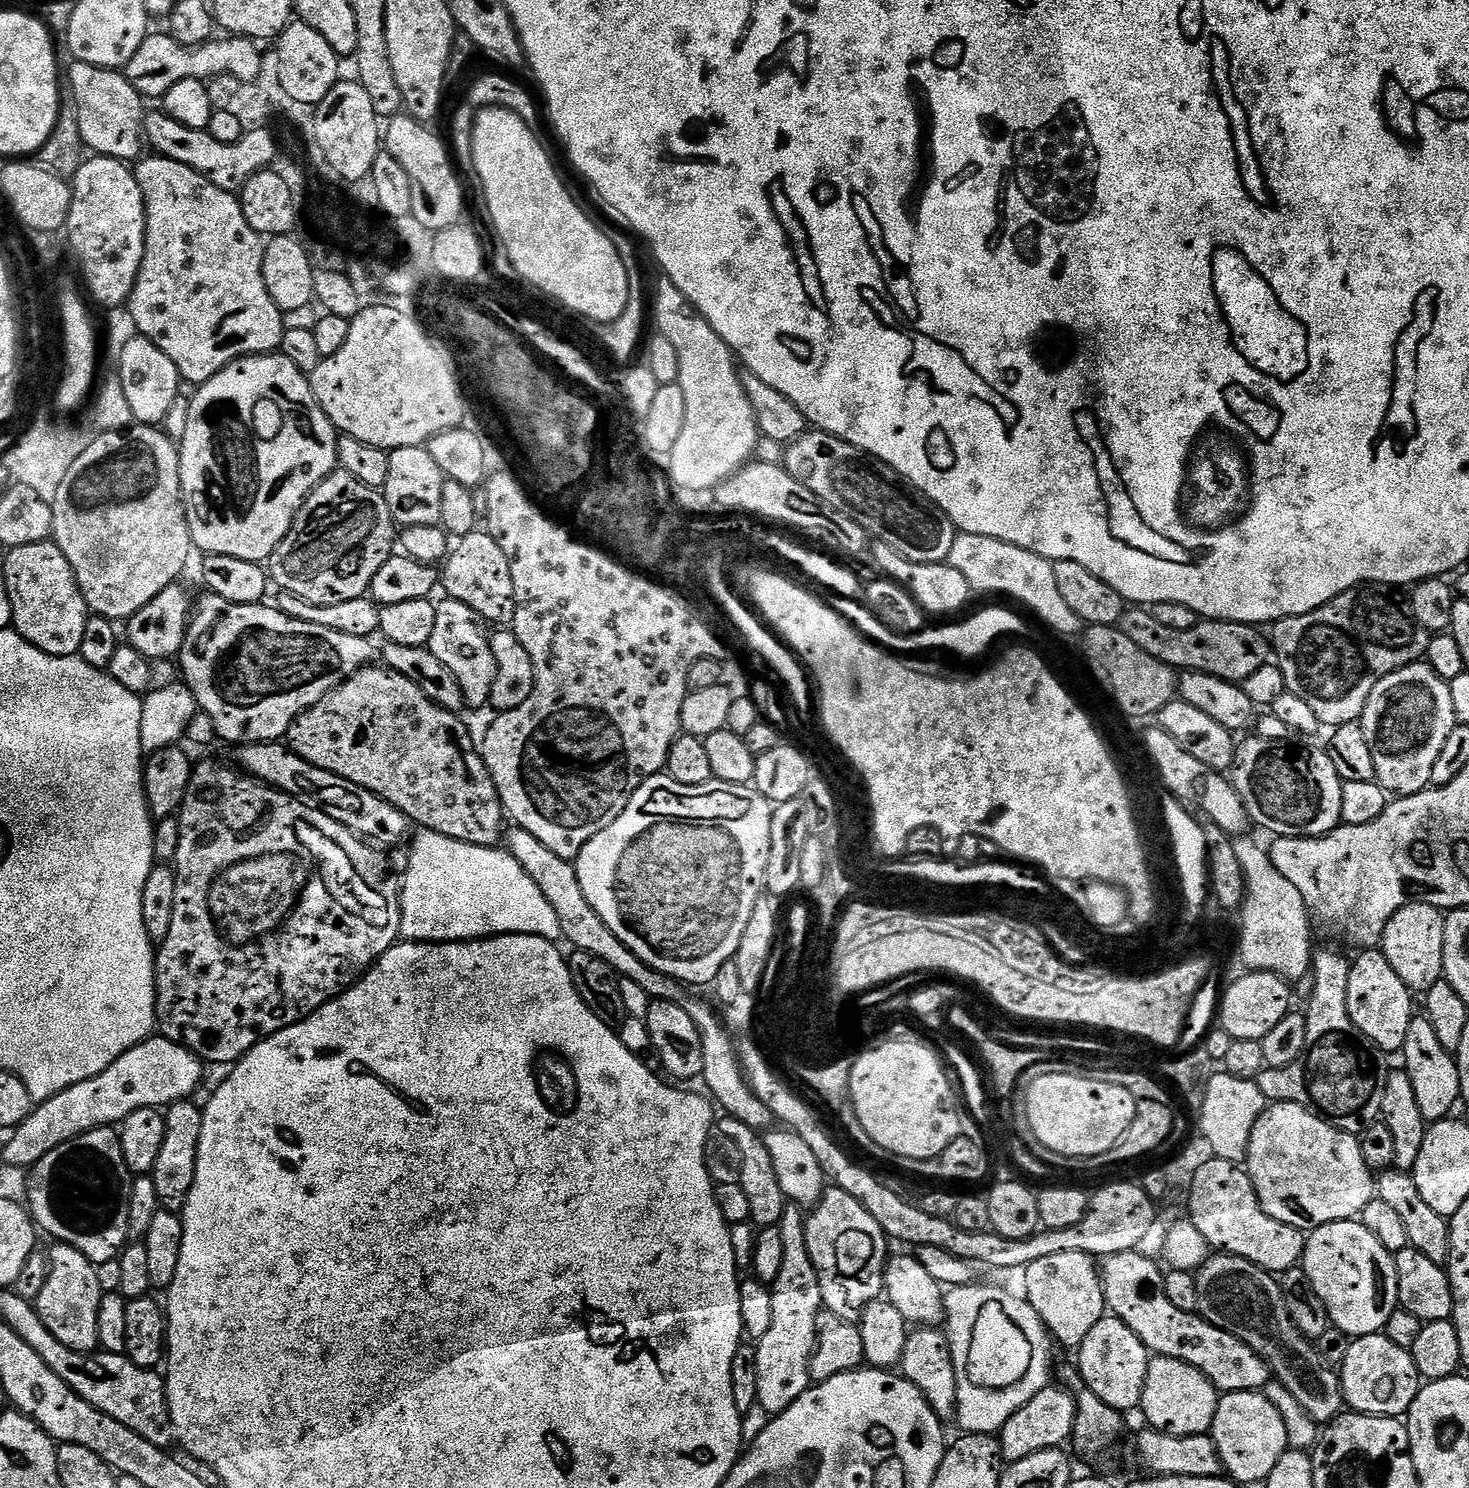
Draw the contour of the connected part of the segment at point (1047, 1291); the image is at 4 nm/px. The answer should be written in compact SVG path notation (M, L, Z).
M1084 1252L1078 1254L1049 1254L1047 1258L1038 1258L1038 1262L1030 1262L1028 1268L1023 1269L1024 1276L1023 1295L1028 1304L1042 1318L1042 1322L1048 1328L1053 1341L1065 1344L1072 1350L1079 1349L1080 1344L1098 1326L1098 1322L1106 1315L1104 1302L1104 1285L1100 1282L1100 1268L1093 1257Z

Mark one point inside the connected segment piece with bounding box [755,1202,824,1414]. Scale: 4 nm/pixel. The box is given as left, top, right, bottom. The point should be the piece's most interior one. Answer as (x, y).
(784, 1354)

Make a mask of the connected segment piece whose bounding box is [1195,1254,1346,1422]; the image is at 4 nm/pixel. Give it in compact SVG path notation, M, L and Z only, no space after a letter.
M1212 1254L1195 1277L1198 1286L1196 1312L1260 1353L1271 1375L1284 1384L1314 1421L1331 1422L1345 1411L1339 1375L1316 1353L1315 1343L1302 1339L1297 1332L1294 1322L1288 1317L1282 1290L1273 1273L1237 1256Z

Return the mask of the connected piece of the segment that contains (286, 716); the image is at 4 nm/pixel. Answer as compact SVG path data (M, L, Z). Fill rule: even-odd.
M204 594L200 601L195 601L194 611L191 613L188 621L188 629L184 635L184 641L180 647L178 663L184 671L182 676L183 683L188 685L188 688L194 694L196 706L199 711L206 713L214 722L214 730L217 737L222 741L229 740L235 746L243 746L246 744L271 744L280 742L287 737L289 730L292 729L293 722L300 717L308 708L312 708L319 700L326 698L326 694L330 694L330 690L334 690L339 684L346 683L353 674L360 671L361 668L371 665L372 660L377 659L378 648L372 645L373 641L367 636L355 636L354 634L342 634L338 630L330 630L326 626L314 626L314 622L306 622L298 618L290 618L279 608L269 606L267 603L261 602L258 604L235 604L234 602L226 602L226 598L221 596L213 596Z

